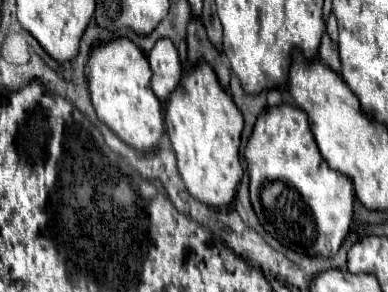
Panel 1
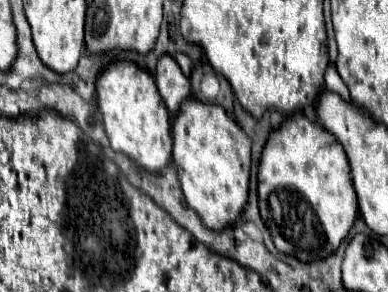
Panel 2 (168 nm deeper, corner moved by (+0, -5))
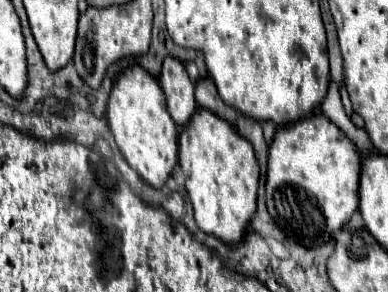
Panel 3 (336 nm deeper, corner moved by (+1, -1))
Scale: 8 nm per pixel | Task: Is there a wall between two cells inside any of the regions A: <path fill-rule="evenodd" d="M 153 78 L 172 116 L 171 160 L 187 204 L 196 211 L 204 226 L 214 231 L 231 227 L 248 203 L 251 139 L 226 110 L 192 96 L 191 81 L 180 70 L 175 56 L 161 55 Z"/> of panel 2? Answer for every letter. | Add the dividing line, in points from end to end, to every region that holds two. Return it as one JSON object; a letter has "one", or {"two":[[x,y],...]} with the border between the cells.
{"A":{"two":[[191,96],[180,107],[172,117]]}}

